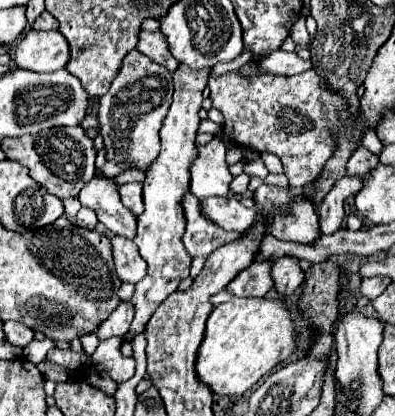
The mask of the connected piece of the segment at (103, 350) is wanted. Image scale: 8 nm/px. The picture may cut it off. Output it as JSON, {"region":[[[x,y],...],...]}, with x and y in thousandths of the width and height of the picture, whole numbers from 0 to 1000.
{"region":[[[281,810],[261,820],[230,853],[235,877],[271,892],[281,911],[296,921],[311,921],[342,901],[342,863],[322,863],[306,853],[301,844],[306,825],[311,825],[306,810]]]}

